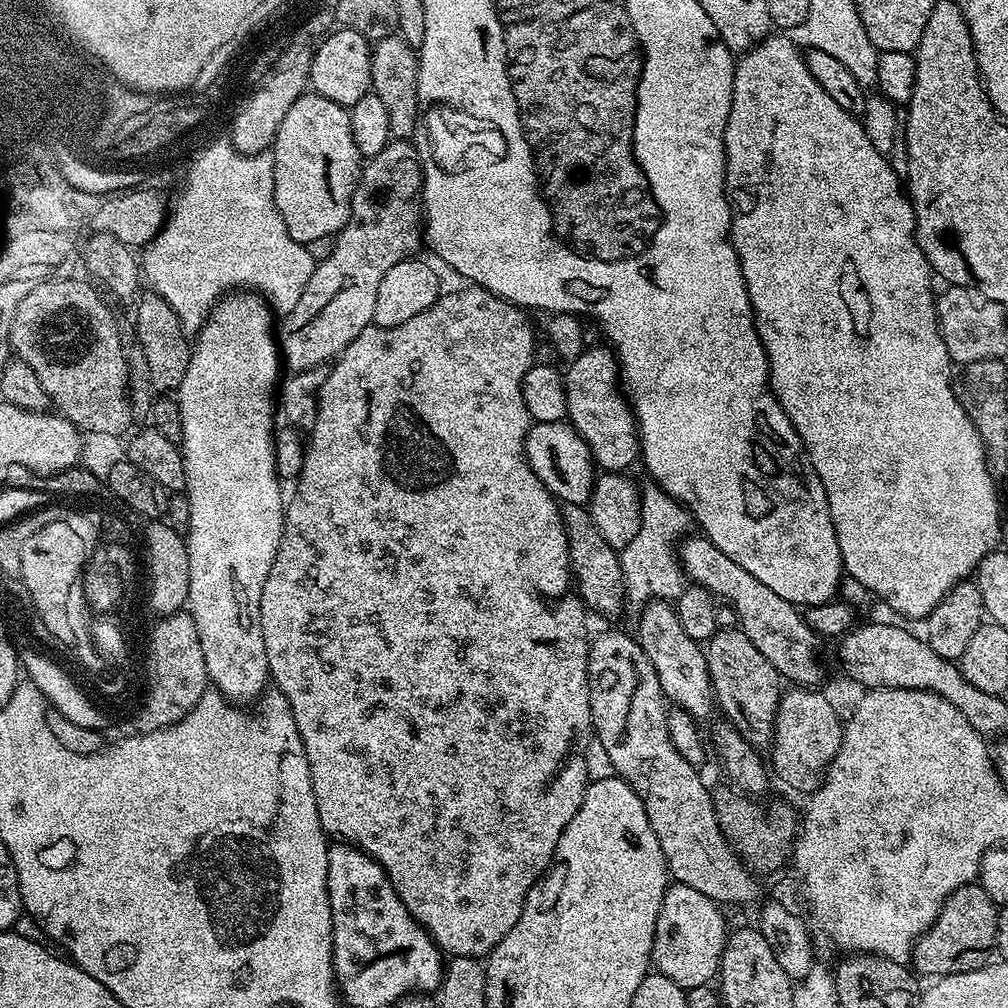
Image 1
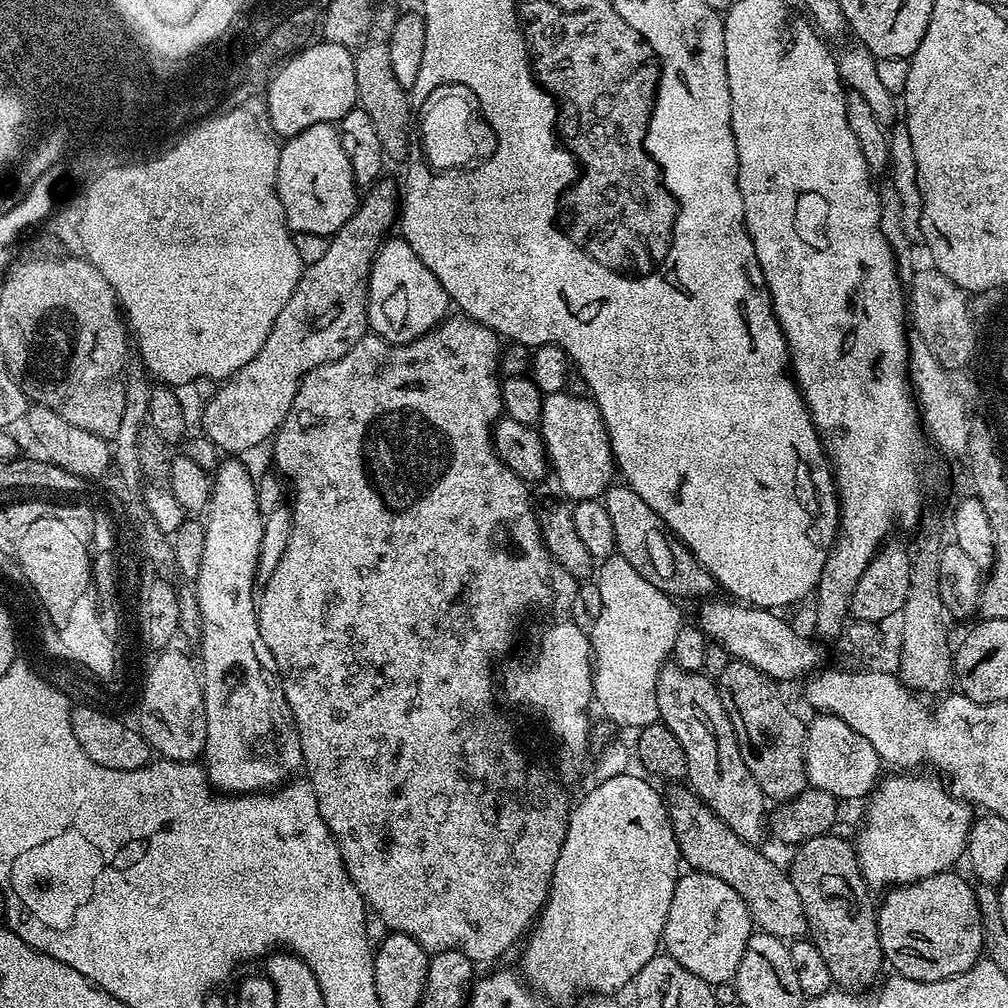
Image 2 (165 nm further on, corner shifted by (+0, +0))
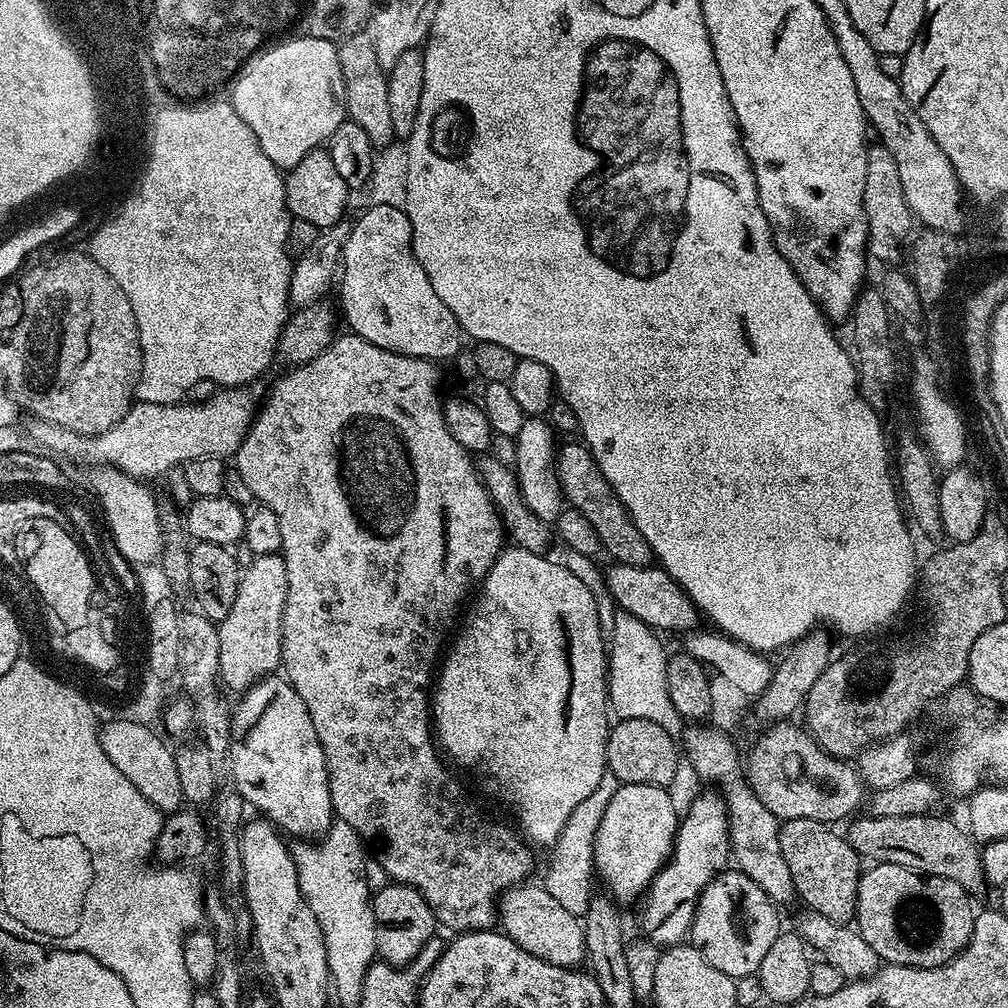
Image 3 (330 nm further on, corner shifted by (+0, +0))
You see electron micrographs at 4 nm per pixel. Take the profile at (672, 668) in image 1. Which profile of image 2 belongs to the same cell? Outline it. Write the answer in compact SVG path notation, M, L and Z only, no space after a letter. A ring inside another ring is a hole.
M674 662L665 663L658 674L657 706L659 723L666 725L674 738L682 742L682 750L686 750L686 780L692 783L689 784L691 791L712 813L722 818L738 838L759 845L764 832L766 836L766 797L742 758L740 741L726 714L726 706L722 706L717 681L704 672L682 670Z

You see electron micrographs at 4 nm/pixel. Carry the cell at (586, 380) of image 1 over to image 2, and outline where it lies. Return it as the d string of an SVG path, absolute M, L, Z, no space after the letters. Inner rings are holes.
M572 390L544 397L538 431L548 455L551 475L556 475L559 495L565 501L600 500L617 471L612 447L598 406L587 395L575 396Z

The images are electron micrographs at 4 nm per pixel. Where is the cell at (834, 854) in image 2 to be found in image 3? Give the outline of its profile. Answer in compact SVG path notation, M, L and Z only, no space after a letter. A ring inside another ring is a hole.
M794 818L781 823L778 842L782 858L786 858L786 866L790 866L790 878L794 878L797 897L805 900L813 913L847 925L856 914L862 860L847 839L834 829L820 820Z

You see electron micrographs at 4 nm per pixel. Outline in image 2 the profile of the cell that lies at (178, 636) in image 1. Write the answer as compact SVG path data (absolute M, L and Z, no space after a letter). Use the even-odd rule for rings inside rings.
M170 650L152 669L145 692L143 728L147 732L146 742L157 757L192 762L203 753L206 746L204 686L197 661L187 651L178 656Z

